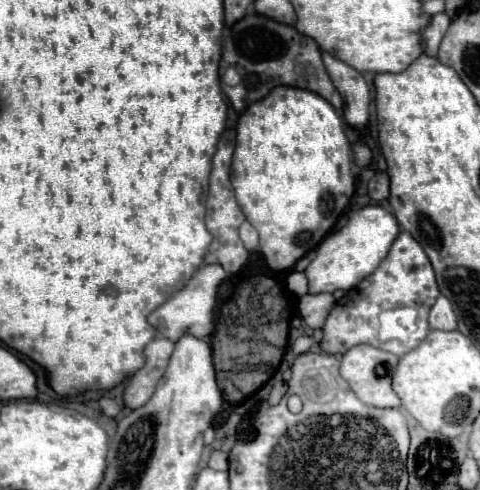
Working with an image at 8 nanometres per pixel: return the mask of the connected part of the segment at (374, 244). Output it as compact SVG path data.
M365 206L359 212L355 212L339 232L327 236L319 244L315 258L305 270L309 278L309 294L351 290L353 286L357 286L365 276L377 270L399 232L401 228L395 216L387 212L383 206Z

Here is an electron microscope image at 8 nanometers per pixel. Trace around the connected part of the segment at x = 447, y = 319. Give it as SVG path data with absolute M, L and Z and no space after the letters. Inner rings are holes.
M439 296L437 302L431 308L429 324L433 330L455 330L457 328L457 316L451 308L451 302L445 296Z

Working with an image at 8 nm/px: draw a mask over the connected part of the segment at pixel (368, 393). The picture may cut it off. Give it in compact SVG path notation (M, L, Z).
M359 344L341 356L341 376L361 402L377 408L397 408L401 406L401 400L391 388L391 376L397 364L399 364L399 356L369 344Z

